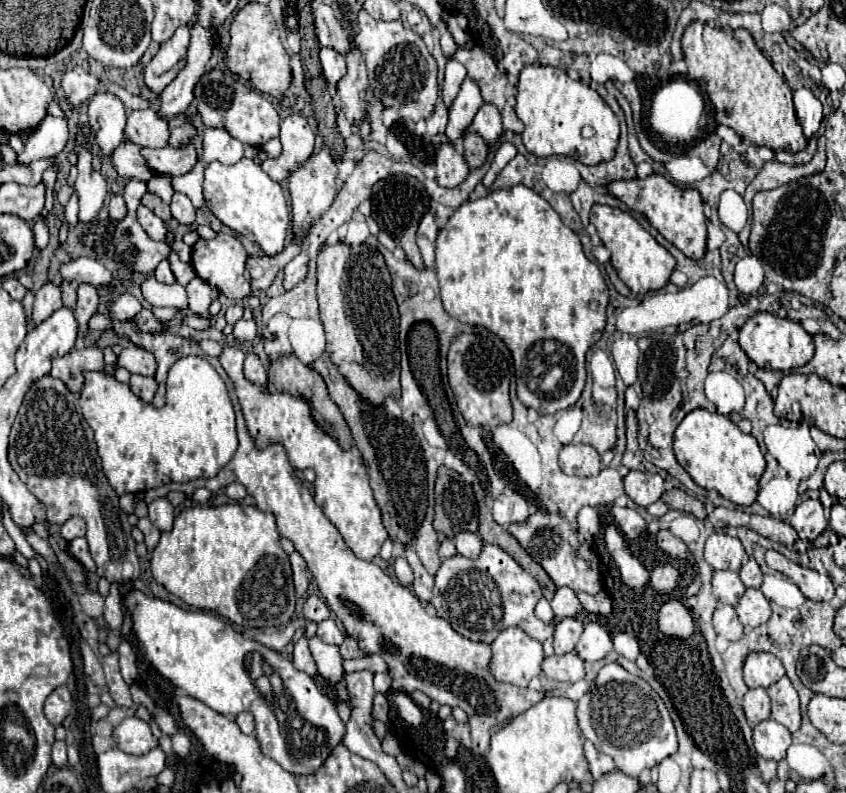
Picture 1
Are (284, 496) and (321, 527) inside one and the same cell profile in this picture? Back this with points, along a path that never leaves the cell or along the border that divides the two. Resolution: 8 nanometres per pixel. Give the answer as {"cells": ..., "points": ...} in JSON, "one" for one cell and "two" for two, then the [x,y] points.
{"cells":"one","points":[[300,517]]}

